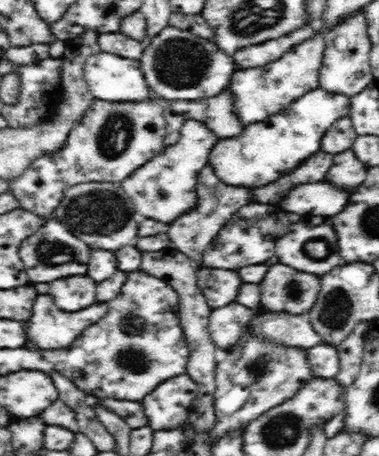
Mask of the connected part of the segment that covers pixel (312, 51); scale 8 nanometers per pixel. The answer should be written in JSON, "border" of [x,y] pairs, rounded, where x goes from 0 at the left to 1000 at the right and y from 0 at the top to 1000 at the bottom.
{"border":[[[850,59],[813,88],[776,99],[734,132],[697,147],[628,151],[612,167],[609,184],[599,191],[609,204],[615,250],[641,279],[710,261],[712,254],[744,246],[768,226],[789,219],[813,202],[828,200],[847,184],[850,123],[858,121],[858,88]]]}

